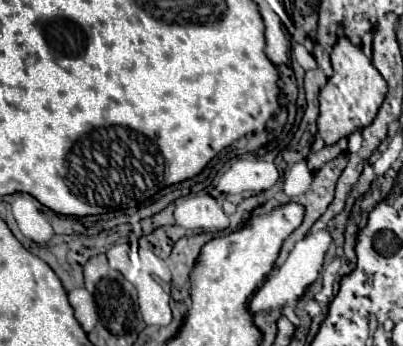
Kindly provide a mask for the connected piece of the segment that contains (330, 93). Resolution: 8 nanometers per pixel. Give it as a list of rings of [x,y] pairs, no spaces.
[[[347,37],[337,39],[337,43],[333,45],[331,65],[333,65],[335,73],[333,73],[333,77],[329,77],[327,85],[319,93],[321,113],[317,119],[319,133],[327,145],[337,143],[341,137],[351,135],[355,129],[367,127],[375,119],[375,115],[387,95],[387,81],[373,67],[371,59],[361,51],[361,47],[353,45]]]

